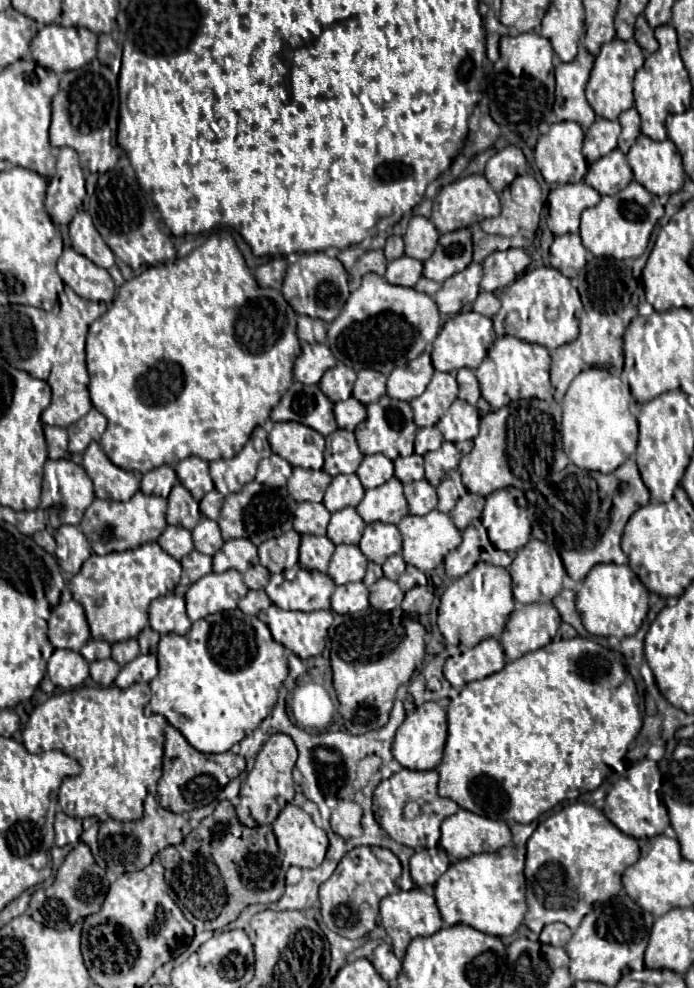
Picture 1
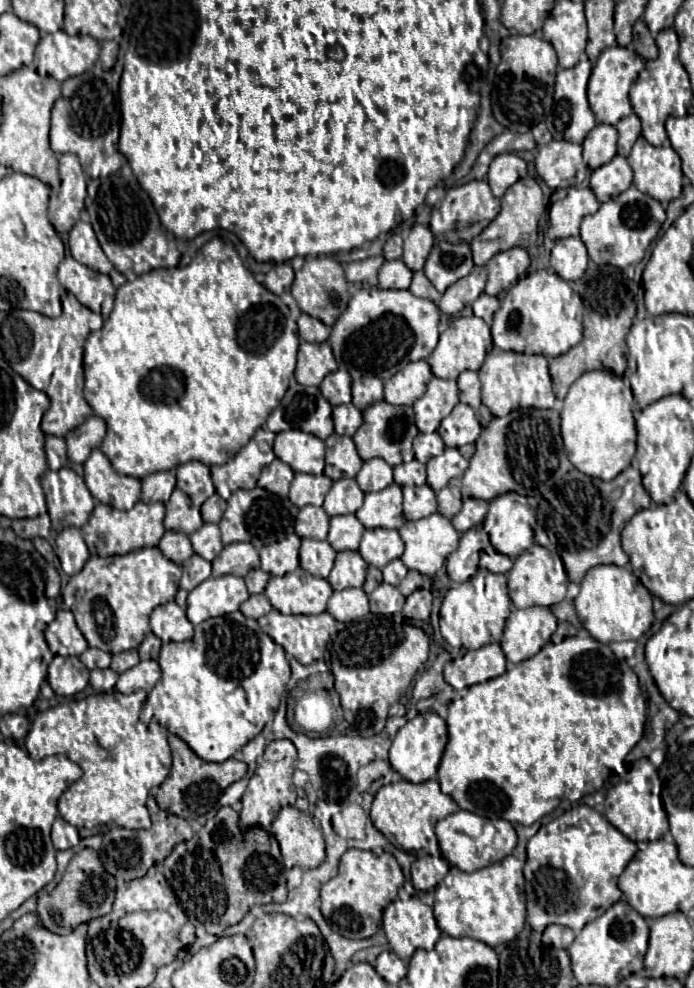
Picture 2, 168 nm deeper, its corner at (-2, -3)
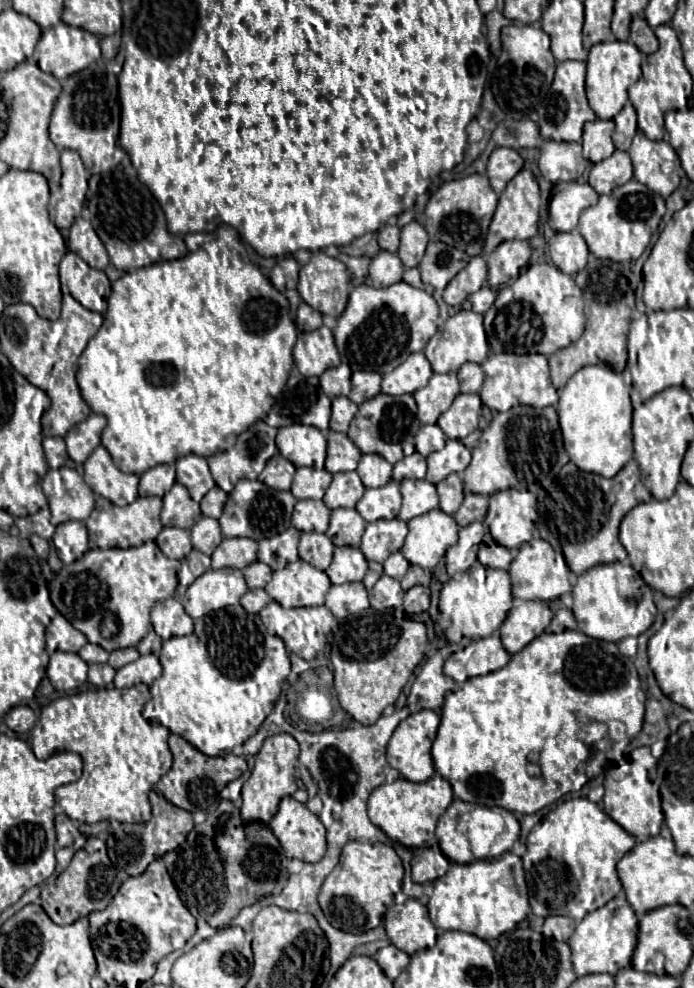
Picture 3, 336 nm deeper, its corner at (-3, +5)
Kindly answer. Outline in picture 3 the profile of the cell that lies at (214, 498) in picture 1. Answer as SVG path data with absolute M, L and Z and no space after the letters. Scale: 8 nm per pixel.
M213 487L203 499L201 499L201 513L213 519L219 519L223 513L223 505L227 501L227 493L223 493L219 487Z

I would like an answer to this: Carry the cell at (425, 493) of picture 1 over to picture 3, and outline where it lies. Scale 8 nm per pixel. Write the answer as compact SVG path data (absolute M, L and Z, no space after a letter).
M421 479L421 481L401 481L401 495L403 507L399 511L401 521L409 521L417 515L433 511L437 507L437 491L435 485Z

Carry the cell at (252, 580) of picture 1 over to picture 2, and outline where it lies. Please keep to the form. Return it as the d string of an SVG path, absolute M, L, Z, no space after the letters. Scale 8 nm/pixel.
M254 569L244 577L250 593L262 593L266 589L268 579L270 579L270 575L266 571L262 571L262 569Z

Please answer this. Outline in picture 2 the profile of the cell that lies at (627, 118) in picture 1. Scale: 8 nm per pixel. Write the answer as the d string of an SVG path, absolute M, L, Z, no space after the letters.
M636 113L620 119L616 123L616 129L618 129L618 155L622 157L628 157L630 155L630 149L634 147L638 135L640 135L640 119Z

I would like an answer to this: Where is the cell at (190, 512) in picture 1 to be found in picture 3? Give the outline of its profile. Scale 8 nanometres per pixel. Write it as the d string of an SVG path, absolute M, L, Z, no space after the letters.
M179 483L171 487L171 491L163 497L163 511L161 511L161 523L165 527L181 527L191 529L201 519L199 503L195 503L187 489Z

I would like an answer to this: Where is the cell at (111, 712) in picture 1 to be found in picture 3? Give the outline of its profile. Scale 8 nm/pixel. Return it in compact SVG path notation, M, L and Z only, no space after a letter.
M135 685L129 689L89 689L75 695L65 695L43 707L39 723L31 731L31 747L39 760L45 760L59 751L79 753L83 759L83 775L79 781L63 785L55 791L55 801L73 821L99 823L99 821L119 821L119 823L147 823L151 819L149 792L153 783L161 779L171 769L173 757L169 751L169 731L143 719L143 705L151 699L147 685Z

